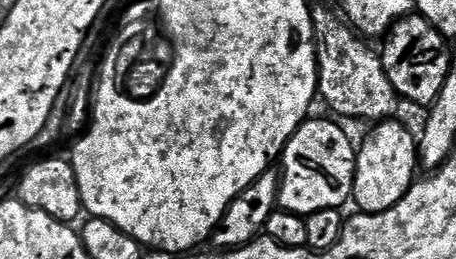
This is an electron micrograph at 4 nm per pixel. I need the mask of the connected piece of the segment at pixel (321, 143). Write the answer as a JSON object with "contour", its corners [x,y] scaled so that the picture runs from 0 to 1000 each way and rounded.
{"contour":[[[673,456],[649,498],[649,514],[627,548],[614,602],[614,703],[610,710],[610,799],[621,815],[638,815],[658,834],[702,822],[702,807],[728,807],[730,799],[757,803],[757,784],[770,780],[776,749],[776,672],[781,668],[781,622],[785,591],[781,552],[759,525],[759,506],[748,490],[748,471],[724,459]]]}

